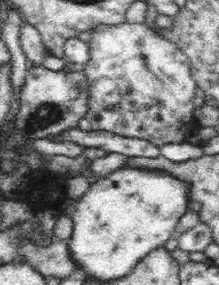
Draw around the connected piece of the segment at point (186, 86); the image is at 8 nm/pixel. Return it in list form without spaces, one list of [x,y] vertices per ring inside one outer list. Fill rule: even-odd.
[[[149,22],[119,23],[116,25],[95,25],[91,28],[91,40],[88,42],[89,60],[84,64],[84,84],[87,87],[87,112],[85,118],[90,121],[93,131],[109,131],[126,137],[149,140],[158,147],[167,143],[185,141],[185,136],[196,125],[193,111],[195,89],[191,63],[187,56],[174,44],[149,28]],[[118,92],[121,102],[117,108],[106,108],[103,99],[108,93]]]

